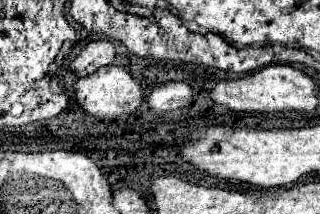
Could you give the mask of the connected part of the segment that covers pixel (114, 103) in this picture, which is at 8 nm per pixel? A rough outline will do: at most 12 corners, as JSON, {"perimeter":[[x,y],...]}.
{"perimeter":[[100,67],[78,79],[86,113],[116,119],[146,97],[124,67]]}

